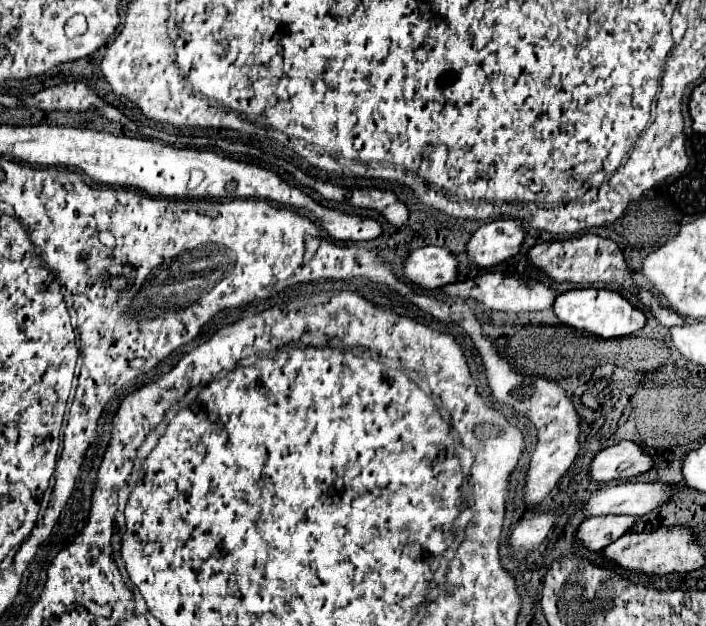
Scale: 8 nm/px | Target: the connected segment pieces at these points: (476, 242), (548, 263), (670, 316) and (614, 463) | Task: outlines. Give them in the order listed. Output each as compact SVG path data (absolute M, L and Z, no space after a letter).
M495 220L483 224L467 242L469 266L491 270L519 252L523 244L523 230L515 220Z
M585 234L579 238L571 238L571 240L561 240L561 242L537 244L527 252L525 258L533 268L543 270L555 282L575 282L575 284L605 282L605 284L613 284L613 282L621 282L623 276L627 276L627 264L623 260L623 254L617 248L617 244L613 240L607 240L607 238L601 238L595 234Z
M659 304L657 306L653 306L651 308L651 312L653 312L653 316L657 318L657 322L659 324L663 324L663 326L677 326L677 324L683 324L683 320L681 320L681 316L679 314L675 314L675 312L671 312L671 310L665 310L665 308L661 308Z
M623 440L615 446L599 450L589 464L587 476L597 484L607 484L611 480L625 480L651 470L653 458L645 454L635 442Z

